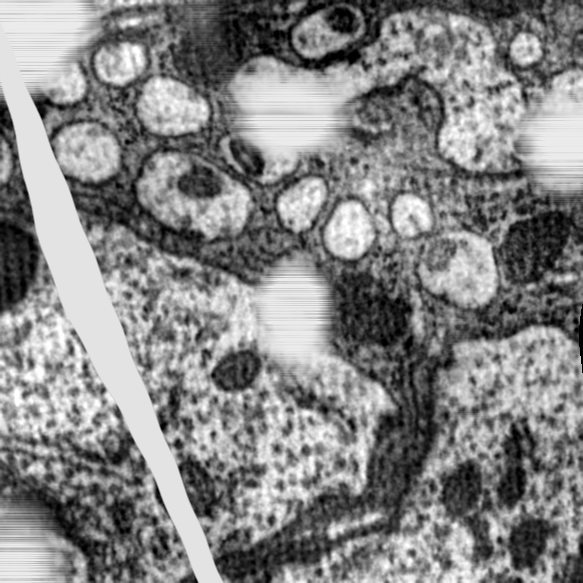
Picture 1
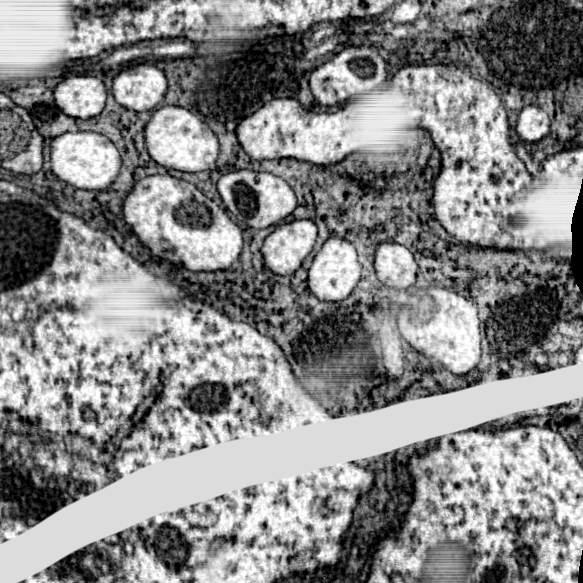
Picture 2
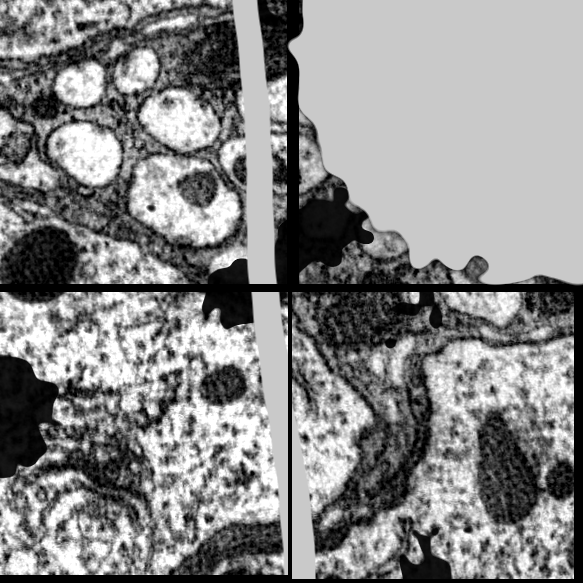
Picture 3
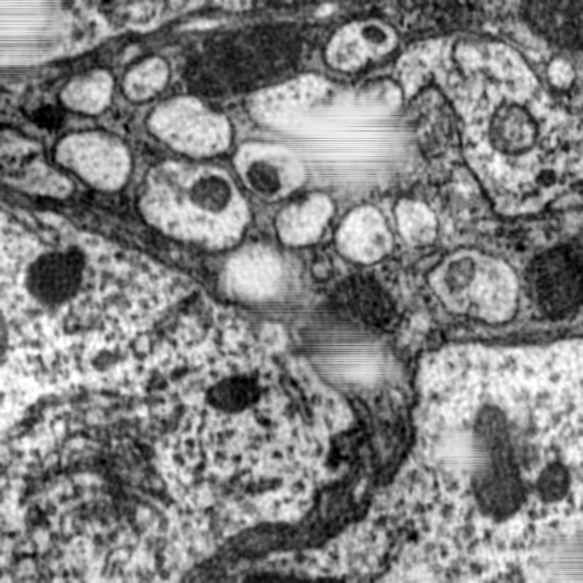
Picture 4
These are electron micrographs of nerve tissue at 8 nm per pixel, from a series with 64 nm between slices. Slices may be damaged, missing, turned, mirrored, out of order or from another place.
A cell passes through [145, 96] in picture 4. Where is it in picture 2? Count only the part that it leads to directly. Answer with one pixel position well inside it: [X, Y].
[139, 88]

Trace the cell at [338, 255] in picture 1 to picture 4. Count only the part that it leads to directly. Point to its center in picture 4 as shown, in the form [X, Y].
[363, 238]

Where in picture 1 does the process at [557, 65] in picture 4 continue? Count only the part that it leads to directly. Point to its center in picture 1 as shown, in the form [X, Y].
[526, 49]

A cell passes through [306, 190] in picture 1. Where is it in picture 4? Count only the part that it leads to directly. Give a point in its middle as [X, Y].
[302, 222]

